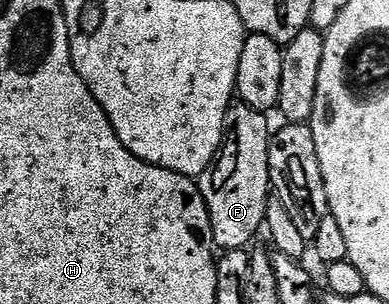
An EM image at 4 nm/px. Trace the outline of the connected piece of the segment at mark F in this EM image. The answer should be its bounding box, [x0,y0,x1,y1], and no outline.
[199,102,270,249]

